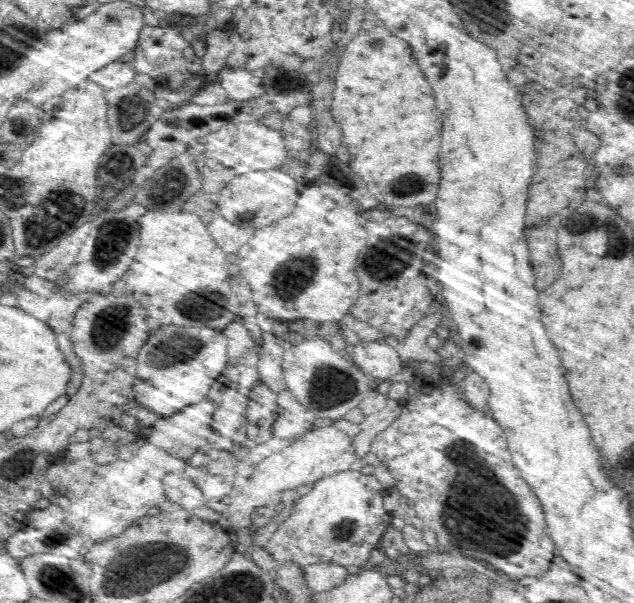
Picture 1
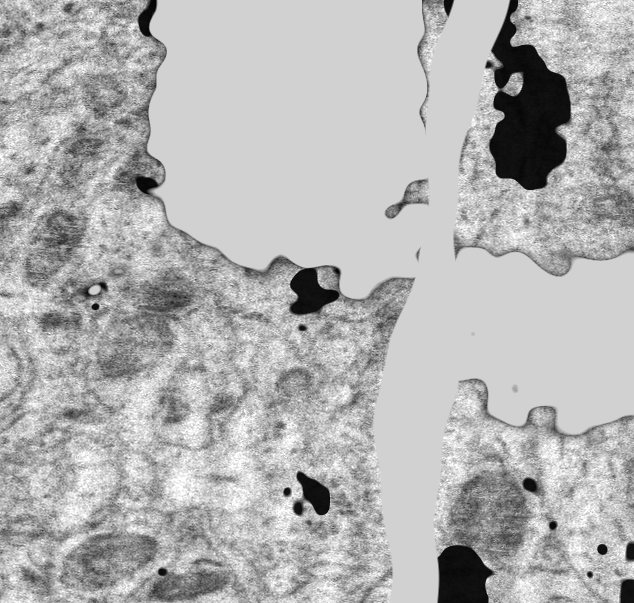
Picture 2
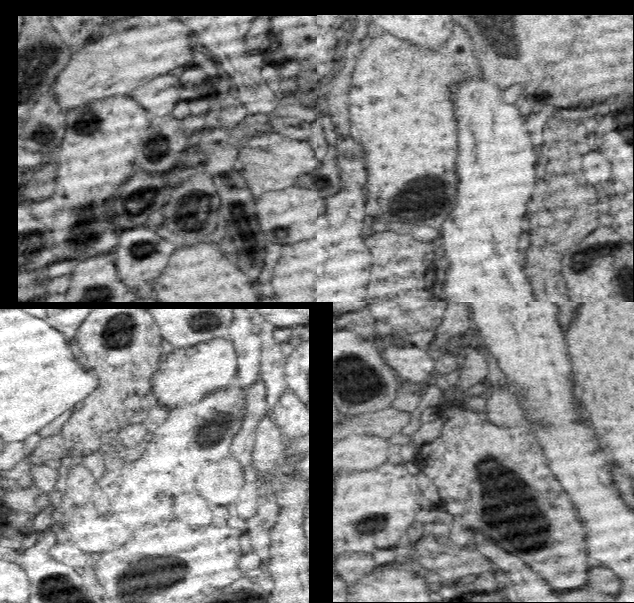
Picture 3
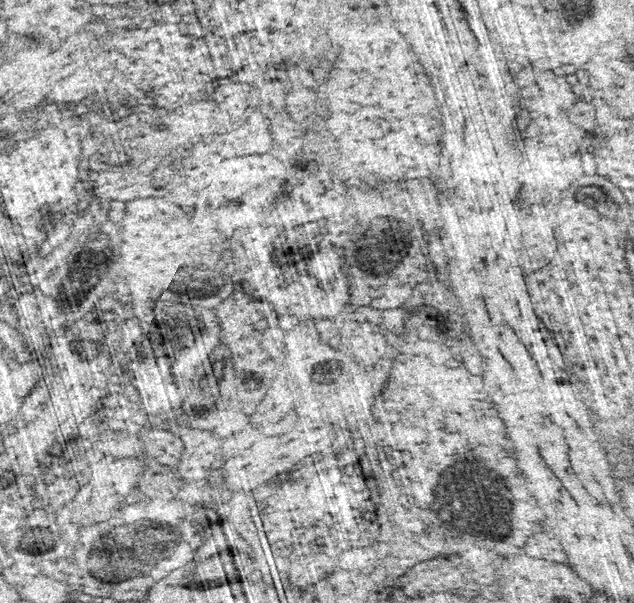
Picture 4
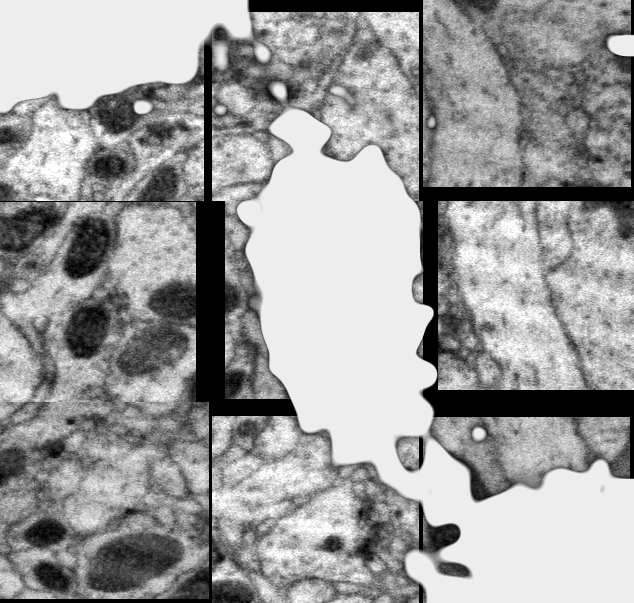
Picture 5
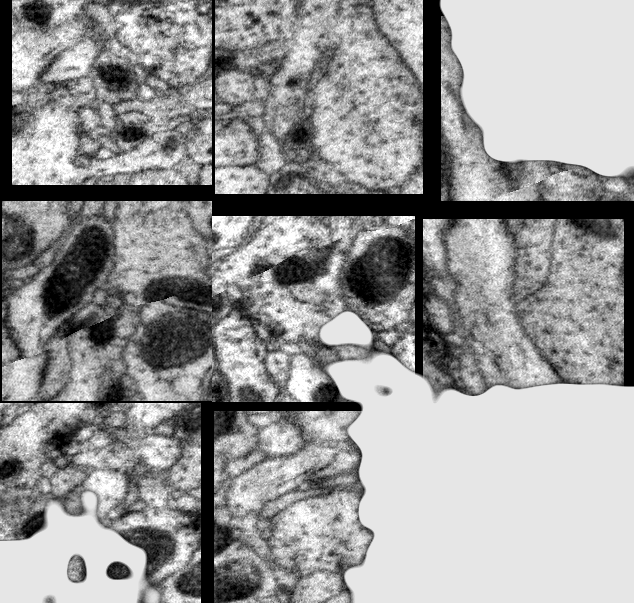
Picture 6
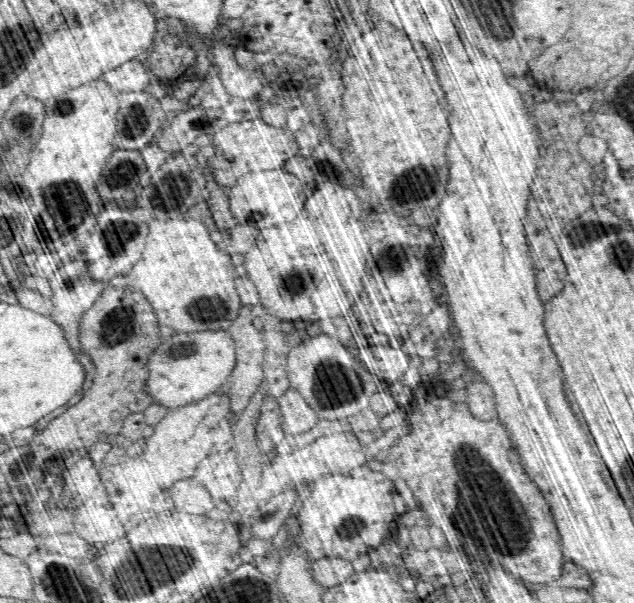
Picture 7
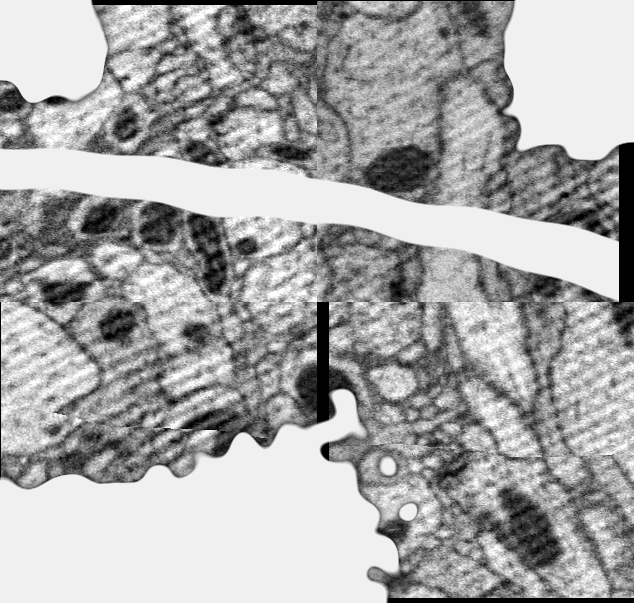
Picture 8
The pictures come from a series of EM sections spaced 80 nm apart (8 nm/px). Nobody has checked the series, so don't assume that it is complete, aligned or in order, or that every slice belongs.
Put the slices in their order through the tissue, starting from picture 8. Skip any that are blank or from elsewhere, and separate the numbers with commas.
8, 3, 7, 1, 5, 2, 4, 6

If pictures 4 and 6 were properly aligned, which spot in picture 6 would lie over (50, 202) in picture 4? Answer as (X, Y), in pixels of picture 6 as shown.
(55, 178)

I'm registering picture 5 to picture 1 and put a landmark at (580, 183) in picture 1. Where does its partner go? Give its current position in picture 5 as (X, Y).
(576, 169)

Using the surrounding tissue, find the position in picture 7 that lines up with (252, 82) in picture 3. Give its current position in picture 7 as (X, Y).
(235, 66)

